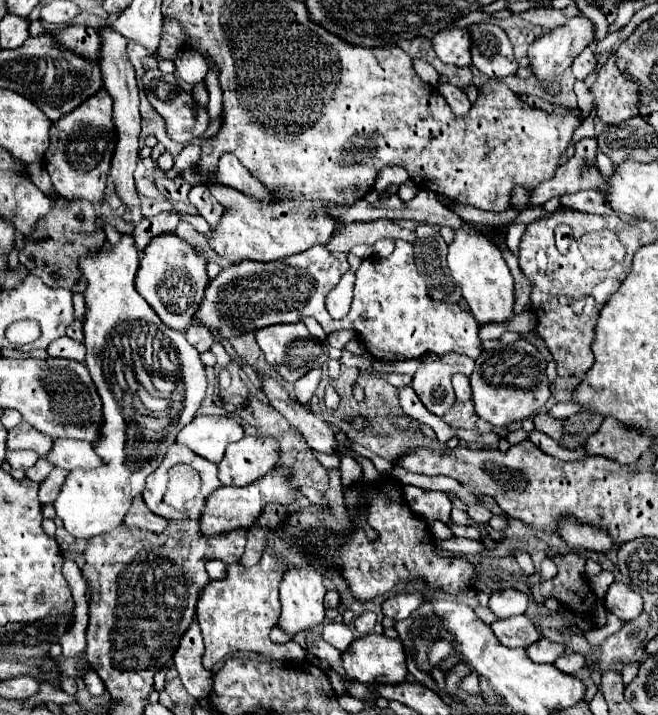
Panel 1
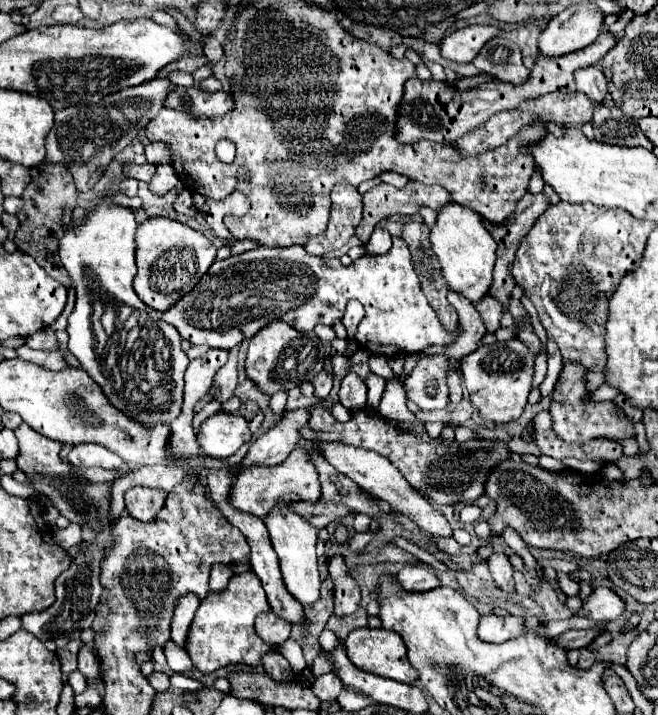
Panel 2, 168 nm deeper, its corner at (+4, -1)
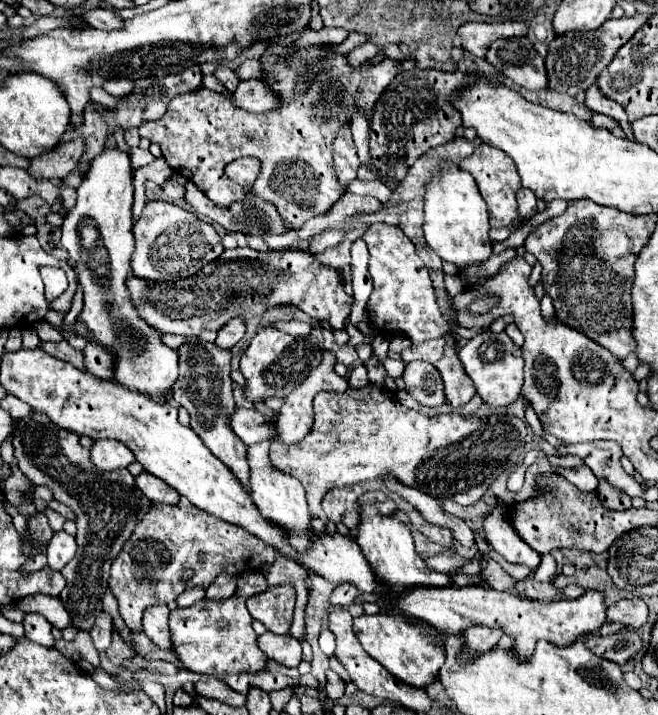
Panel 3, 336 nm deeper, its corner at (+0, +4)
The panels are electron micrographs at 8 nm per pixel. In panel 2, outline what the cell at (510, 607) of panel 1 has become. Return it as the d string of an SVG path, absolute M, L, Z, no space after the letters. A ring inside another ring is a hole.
M491 554L487 562L489 562L489 570L491 570L491 576L493 576L495 584L497 584L503 592L515 592L513 568L511 568L507 556L505 556L505 554Z

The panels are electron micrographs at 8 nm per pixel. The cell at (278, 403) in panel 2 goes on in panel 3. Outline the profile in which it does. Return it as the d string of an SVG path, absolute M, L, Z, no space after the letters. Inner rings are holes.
M271 441L249 445L245 451L247 461L249 461L249 487L251 487L253 503L259 507L263 517L267 517L269 521L275 521L287 529L291 547L307 549L305 537L307 537L307 533L311 533L311 525L309 525L309 509L305 503L305 489L299 479L273 467L273 463L269 459L269 443Z

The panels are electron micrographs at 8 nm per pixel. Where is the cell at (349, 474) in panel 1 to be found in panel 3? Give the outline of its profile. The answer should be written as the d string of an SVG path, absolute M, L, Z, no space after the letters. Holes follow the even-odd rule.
M371 383L361 389L347 387L343 393L319 393L313 403L313 429L291 445L271 441L271 461L305 485L316 533L326 530L321 499L335 485L343 487L393 475L399 483L435 499L473 505L503 471L517 465L525 451L527 423L509 413L491 413L487 417L447 413L429 419L403 407L393 391Z

